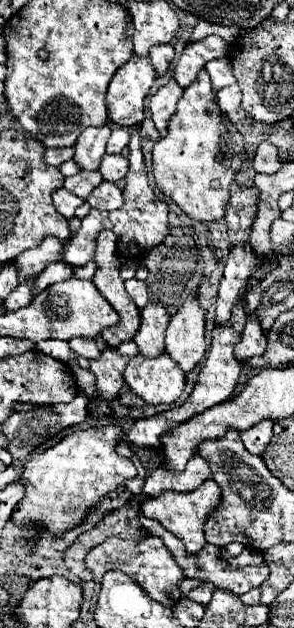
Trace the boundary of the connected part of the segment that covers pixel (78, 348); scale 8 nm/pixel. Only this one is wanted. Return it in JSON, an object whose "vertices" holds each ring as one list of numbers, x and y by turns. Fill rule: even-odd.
{"vertices":[[76,337,72,341,68,341,70,349,76,351,80,357,92,361,92,359,98,359,100,357,100,349,98,349,98,343,92,341,92,339,84,339,84,337]]}

